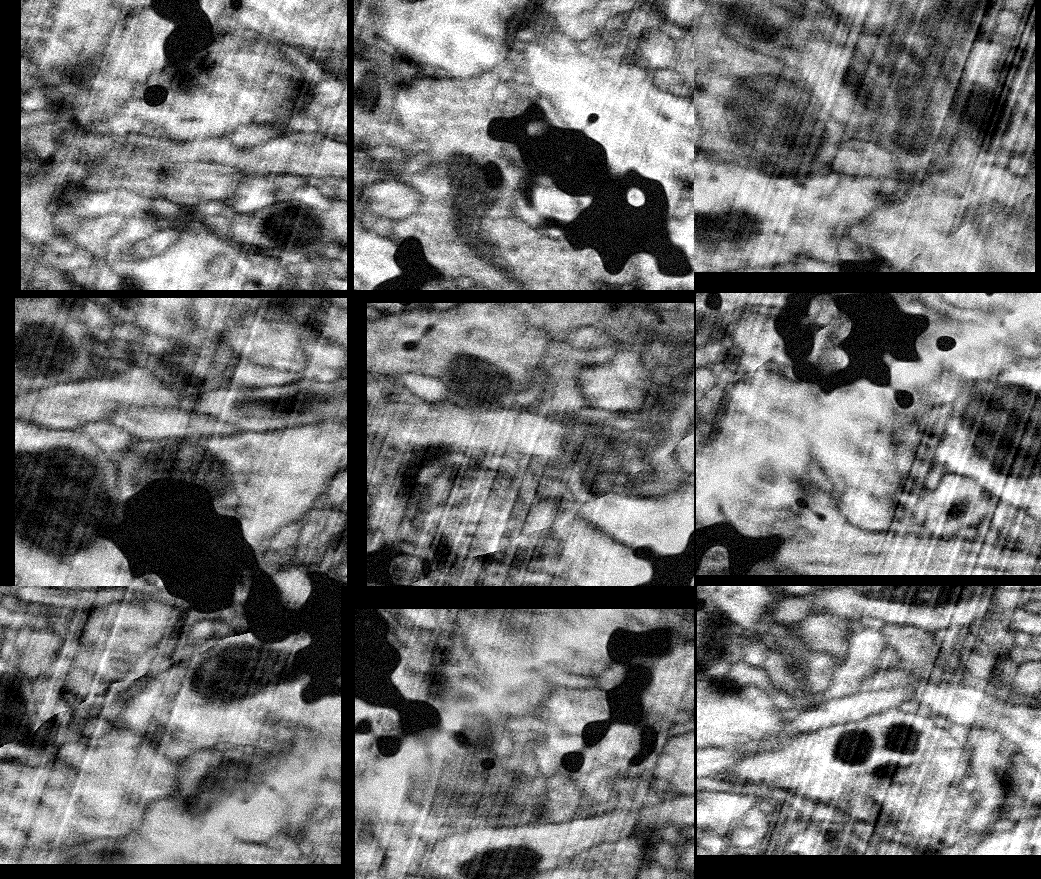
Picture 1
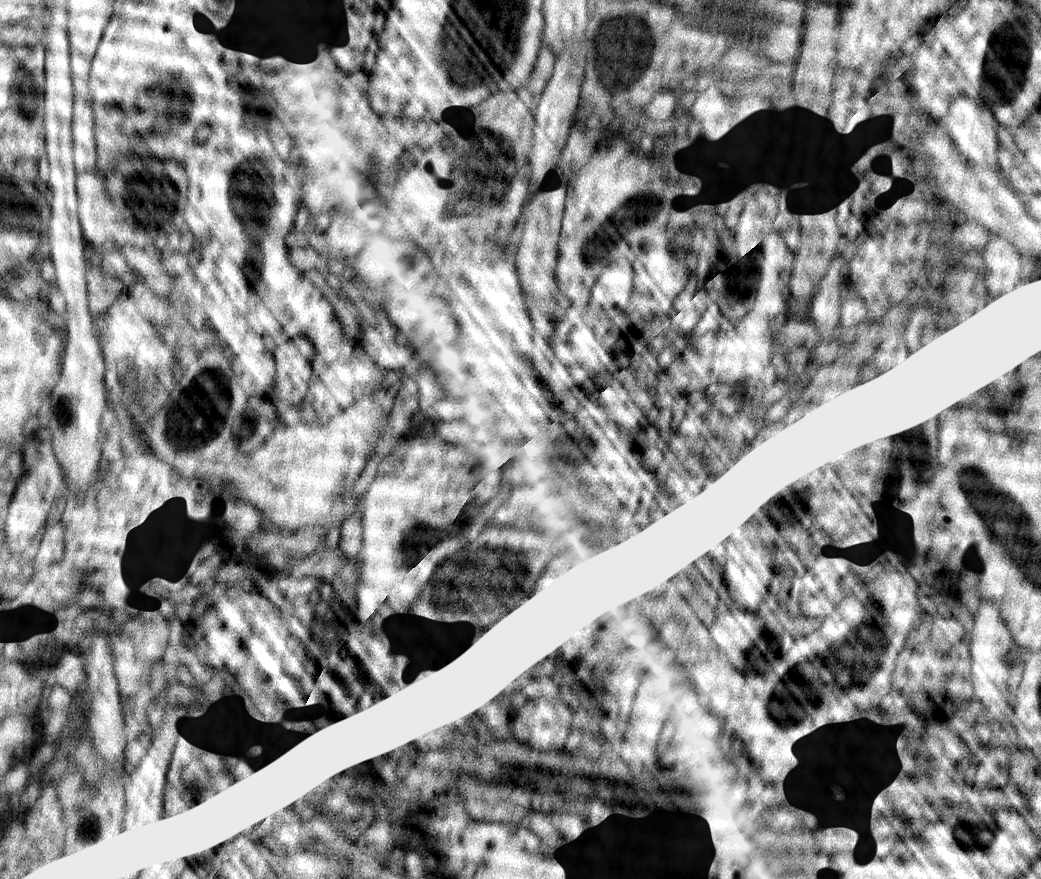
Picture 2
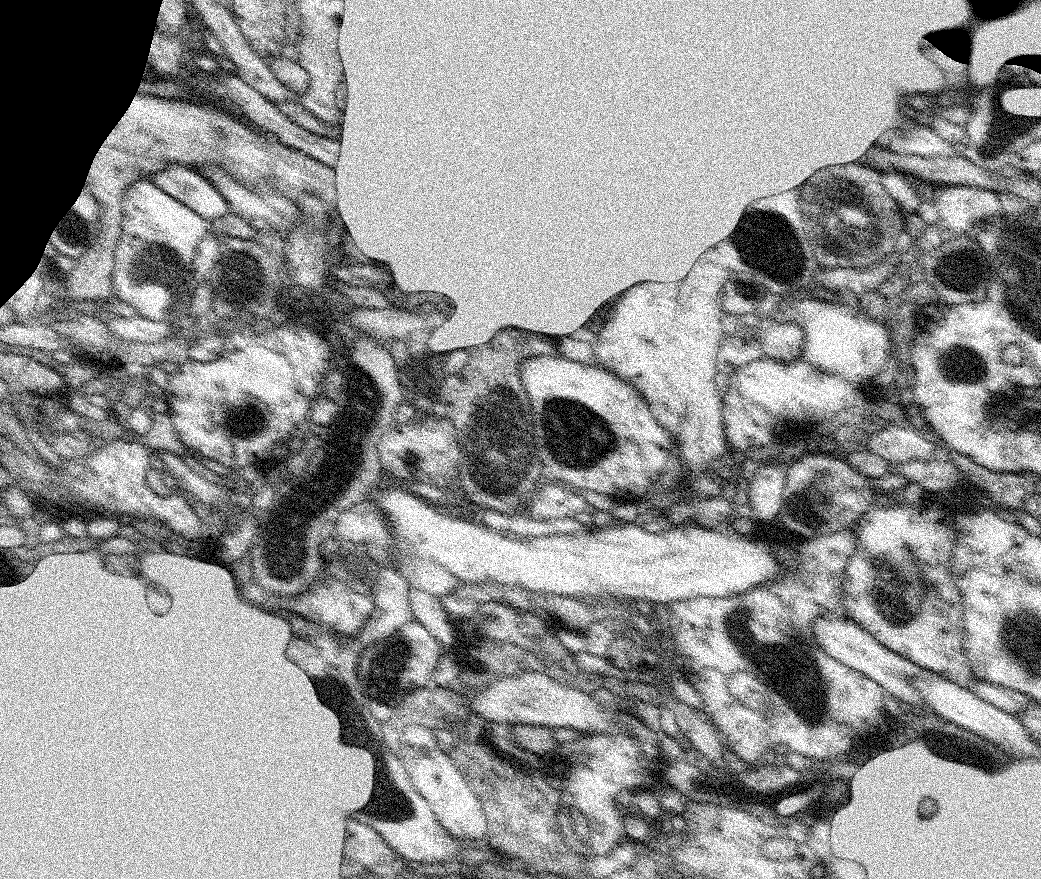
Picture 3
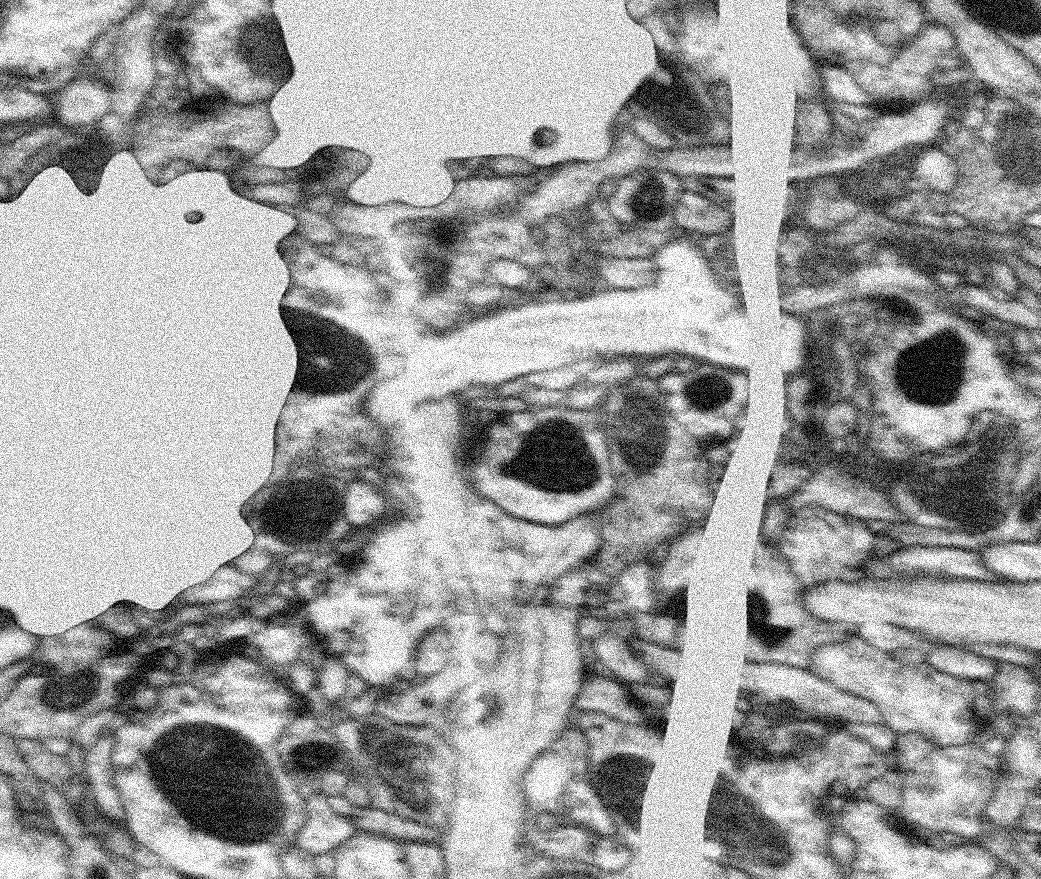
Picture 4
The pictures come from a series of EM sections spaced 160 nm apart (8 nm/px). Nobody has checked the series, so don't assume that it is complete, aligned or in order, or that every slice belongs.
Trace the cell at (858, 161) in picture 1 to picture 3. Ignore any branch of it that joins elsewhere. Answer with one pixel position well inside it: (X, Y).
(156, 595)

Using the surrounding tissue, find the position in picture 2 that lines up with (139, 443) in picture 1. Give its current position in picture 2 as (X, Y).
(520, 137)

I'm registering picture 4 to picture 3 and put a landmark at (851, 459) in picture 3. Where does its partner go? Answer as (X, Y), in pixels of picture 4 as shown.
(295, 551)

